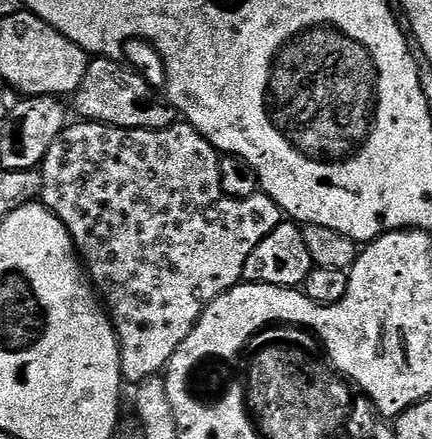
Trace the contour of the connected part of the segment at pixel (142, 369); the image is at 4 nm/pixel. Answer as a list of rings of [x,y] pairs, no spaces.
[[[84,121],[79,124],[80,125],[76,125],[76,123],[69,124],[68,128],[62,131],[62,135],[58,135],[58,139],[54,139],[54,147],[50,147],[50,151],[46,151],[46,159],[38,170],[40,174],[40,192],[38,197],[44,206],[66,227],[66,231],[72,237],[72,243],[76,246],[76,252],[82,262],[83,268],[86,270],[87,276],[90,278],[91,284],[98,290],[99,296],[102,298],[103,304],[110,314],[112,327],[116,331],[116,341],[120,344],[121,378],[123,378],[125,382],[132,381],[131,383],[139,383],[151,377],[161,376],[161,374],[167,370],[174,351],[178,351],[180,344],[190,335],[190,331],[198,323],[198,319],[206,311],[208,304],[214,299],[218,299],[226,290],[241,284],[244,268],[246,267],[246,259],[250,259],[250,251],[254,251],[254,247],[258,247],[258,243],[262,243],[262,239],[266,239],[266,235],[270,235],[270,231],[274,231],[274,227],[278,227],[282,224],[282,214],[280,208],[276,206],[276,200],[263,191],[257,191],[254,196],[247,197],[241,201],[237,197],[226,195],[226,191],[222,191],[222,179],[220,178],[221,154],[193,127],[193,125],[177,123],[171,125],[169,129],[119,129],[113,125],[101,125],[98,121]]]

